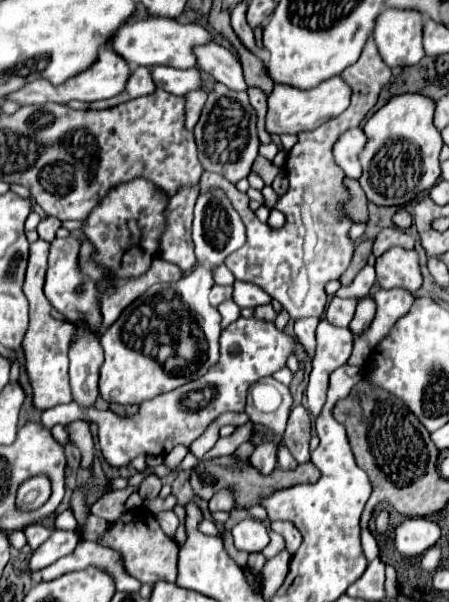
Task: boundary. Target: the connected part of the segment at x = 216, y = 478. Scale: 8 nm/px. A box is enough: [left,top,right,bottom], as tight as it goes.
[190,456,320,510]

